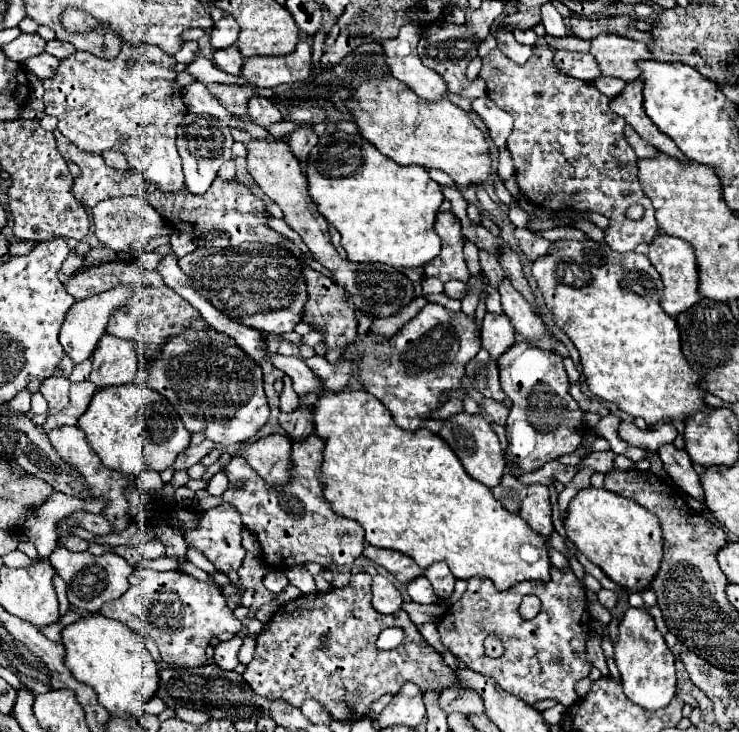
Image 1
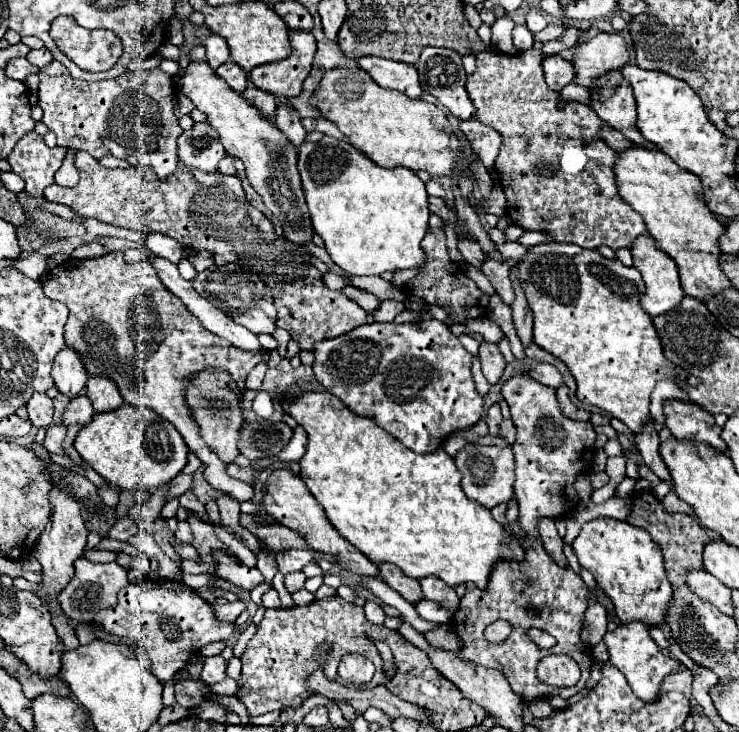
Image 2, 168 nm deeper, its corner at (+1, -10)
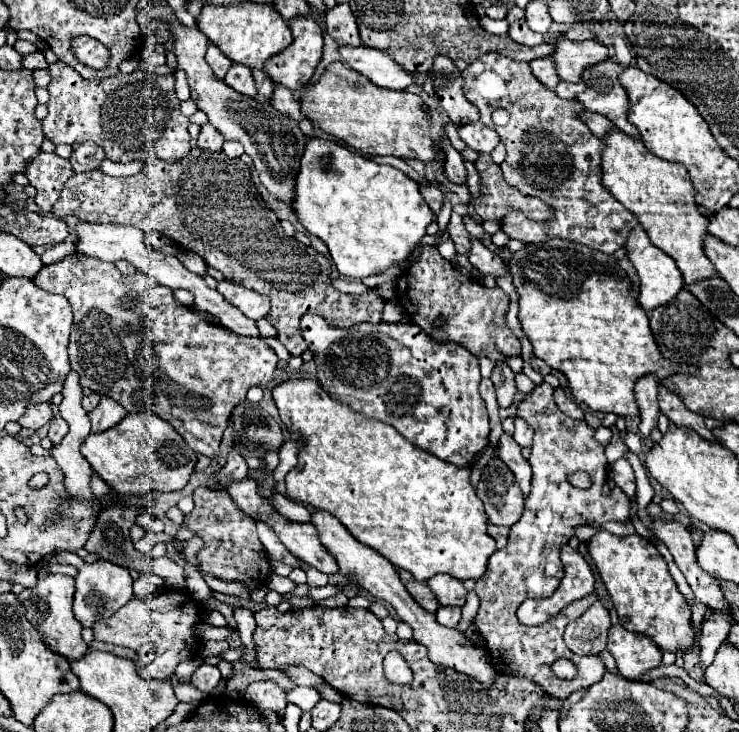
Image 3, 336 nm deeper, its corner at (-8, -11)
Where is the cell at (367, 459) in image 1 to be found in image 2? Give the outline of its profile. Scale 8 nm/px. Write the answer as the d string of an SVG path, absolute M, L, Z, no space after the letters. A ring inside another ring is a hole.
M299 392L291 400L289 396L281 396L279 404L307 432L307 450L299 460L299 478L325 508L327 518L339 534L375 564L391 562L415 580L437 576L449 586L473 582L485 590L491 568L499 558L521 560L523 550L519 542L505 534L505 528L493 520L489 510L465 496L461 490L461 472L445 450L415 454L371 418L359 418L351 410L345 410L345 404L329 392ZM505 538L509 538L507 546L503 544Z

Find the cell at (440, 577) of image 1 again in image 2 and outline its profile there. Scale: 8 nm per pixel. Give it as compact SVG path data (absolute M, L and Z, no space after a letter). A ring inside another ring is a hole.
M429 576L429 578L421 578L419 580L423 594L427 600L439 602L441 606L445 606L449 612L455 612L459 608L459 596L455 592L455 588L451 588L449 584L445 584L441 578L437 576Z

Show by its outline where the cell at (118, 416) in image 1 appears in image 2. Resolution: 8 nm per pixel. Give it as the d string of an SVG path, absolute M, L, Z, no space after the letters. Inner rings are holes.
M123 404L121 408L105 414L95 414L75 438L75 450L81 458L119 490L155 490L171 482L187 464L189 448L181 434L157 416L153 410Z

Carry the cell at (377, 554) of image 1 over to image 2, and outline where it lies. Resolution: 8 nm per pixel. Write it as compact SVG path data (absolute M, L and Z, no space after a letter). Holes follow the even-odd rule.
M379 564L379 572L381 572L381 578L383 578L393 590L397 590L407 602L417 604L417 600L423 598L419 580L413 580L413 578L405 576L401 570L397 570L397 566Z

